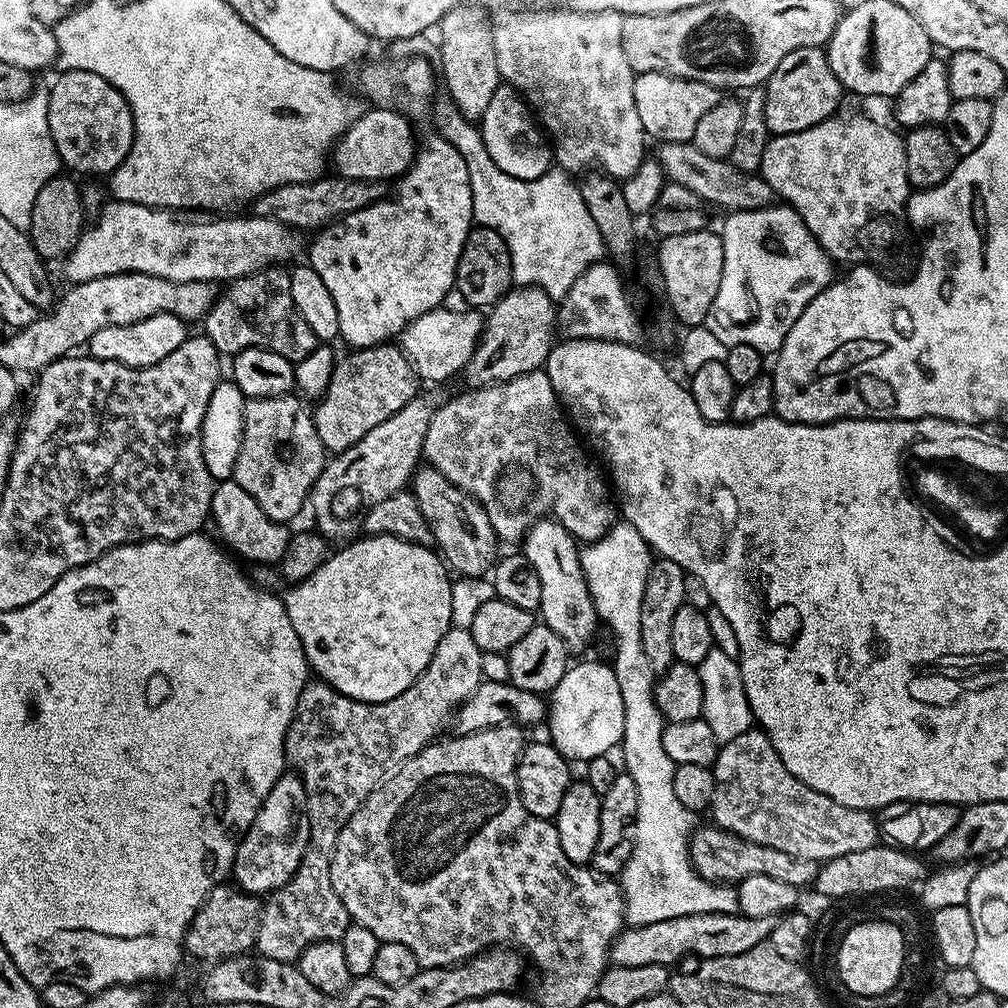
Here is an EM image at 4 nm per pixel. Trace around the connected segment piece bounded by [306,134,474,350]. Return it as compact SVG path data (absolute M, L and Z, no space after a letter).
M432 134L428 141L419 145L416 158L408 167L408 171L399 177L398 185L400 189L396 192L396 197L379 200L377 204L366 206L362 210L354 210L354 214L346 214L341 220L336 220L332 224L326 224L315 233L312 245L307 245L306 260L311 264L314 270L318 270L318 275L322 282L326 282L326 287L330 290L330 295L334 298L334 306L338 306L338 326L340 327L339 339L345 340L349 349L372 348L376 344L383 344L399 337L400 333L408 327L408 324L414 322L422 314L430 310L441 307L448 296L448 291L453 291L456 283L456 271L458 270L458 258L462 254L462 246L466 246L468 231L474 227L472 219L472 207L474 198L470 190L470 174L466 171L466 162L462 162L462 154L446 142L446 138L439 134Z

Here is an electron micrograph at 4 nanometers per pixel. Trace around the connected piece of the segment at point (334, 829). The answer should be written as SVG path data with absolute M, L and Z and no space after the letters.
M453 626L442 638L438 650L434 650L430 666L426 666L423 674L409 688L402 690L398 698L390 698L381 704L367 704L354 698L346 698L346 694L334 690L319 678L309 679L305 683L302 694L296 697L294 718L288 721L288 732L282 738L282 752L287 763L289 760L297 768L293 769L304 781L308 799L310 838L306 854L290 882L286 882L263 901L255 947L259 955L296 962L306 950L306 946L323 940L339 941L344 937L350 917L338 894L334 894L330 878L330 866L338 834L342 826L346 826L346 822L352 819L354 810L362 806L362 802L371 792L381 788L390 778L394 778L394 774L398 774L398 770L402 770L402 766L406 766L406 762L414 758L414 754L433 743L443 733L440 731L447 724L449 727L456 709L465 704L474 694L476 687L481 684L482 673L486 668L483 659L485 660L485 657L474 642L471 631L467 627Z

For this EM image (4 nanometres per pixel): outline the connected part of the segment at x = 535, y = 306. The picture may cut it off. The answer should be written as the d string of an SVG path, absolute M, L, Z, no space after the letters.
M513 287L511 292L505 294L499 302L493 304L486 316L484 332L480 336L480 343L470 362L465 366L462 376L468 379L467 387L484 388L487 384L505 384L507 380L518 378L527 372L535 372L543 369L548 362L548 355L554 343L552 331L558 328L558 308L540 288Z

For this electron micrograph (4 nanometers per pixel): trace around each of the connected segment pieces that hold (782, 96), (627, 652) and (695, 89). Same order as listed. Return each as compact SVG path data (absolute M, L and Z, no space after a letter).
M814 46L790 50L790 54L778 62L778 70L770 74L763 90L765 122L772 136L810 130L810 126L818 126L818 122L833 119L846 97L846 89L840 85L834 70L830 70L827 51L823 47Z
M627 522L613 524L603 538L585 543L580 553L580 565L597 617L603 623L605 620L609 630L616 635L616 660L613 659L611 665L618 678L618 690L622 694L624 711L623 771L630 778L634 778L634 786L638 786L638 814L634 829L636 845L624 864L624 871L618 876L618 883L624 893L624 918L634 928L646 926L650 922L666 922L666 918L682 918L694 914L730 914L738 909L735 887L727 883L714 884L711 880L704 880L696 874L696 868L688 856L688 842L694 831L694 813L686 810L686 806L682 806L682 802L678 802L678 797L674 794L676 764L662 746L666 721L656 705L654 673L650 670L650 662L646 662L645 652L642 651L642 594L646 594L646 574L650 574L653 559L654 553L648 547L646 538L642 538L642 534L638 534L638 530L634 530L634 526Z
M642 72L634 82L634 106L638 106L638 118L642 118L642 126L649 137L656 142L669 144L689 143L698 127L698 121L722 99L721 89L710 86L706 82L683 80L677 76L667 76L661 72Z

